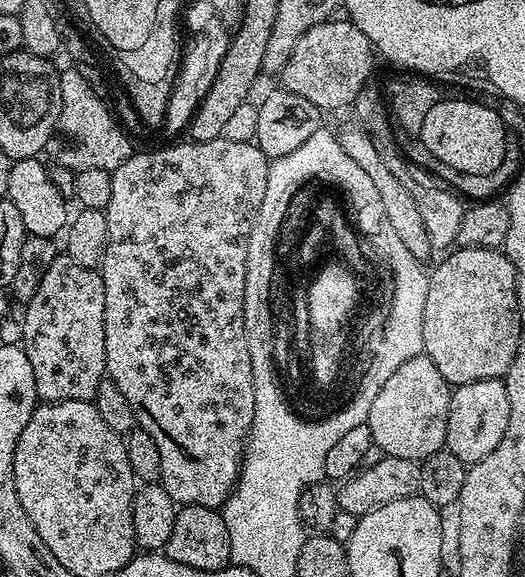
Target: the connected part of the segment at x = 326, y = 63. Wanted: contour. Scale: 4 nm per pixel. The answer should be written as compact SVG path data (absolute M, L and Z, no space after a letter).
M328 20L309 28L309 32L305 32L305 36L301 36L301 40L297 40L297 44L281 72L281 79L283 78L282 89L297 92L297 96L305 96L305 100L317 104L317 108L324 112L339 110L342 106L350 107L354 103L363 86L368 85L370 81L369 76L373 70L373 56L375 57L371 42L351 21L335 21Z

